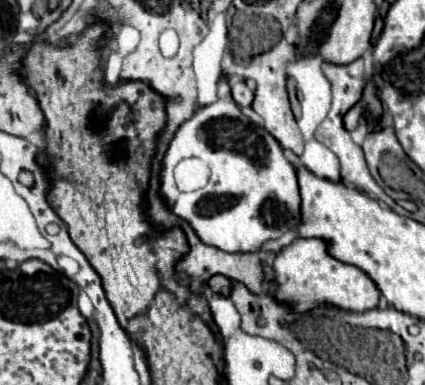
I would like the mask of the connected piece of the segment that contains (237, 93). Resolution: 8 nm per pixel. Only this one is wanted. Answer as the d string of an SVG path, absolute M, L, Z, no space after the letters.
M232 78L230 80L230 88L232 88L232 98L238 106L242 108L250 108L252 106L252 100L254 100L254 94L250 92L250 88L246 86L244 80L240 78Z

